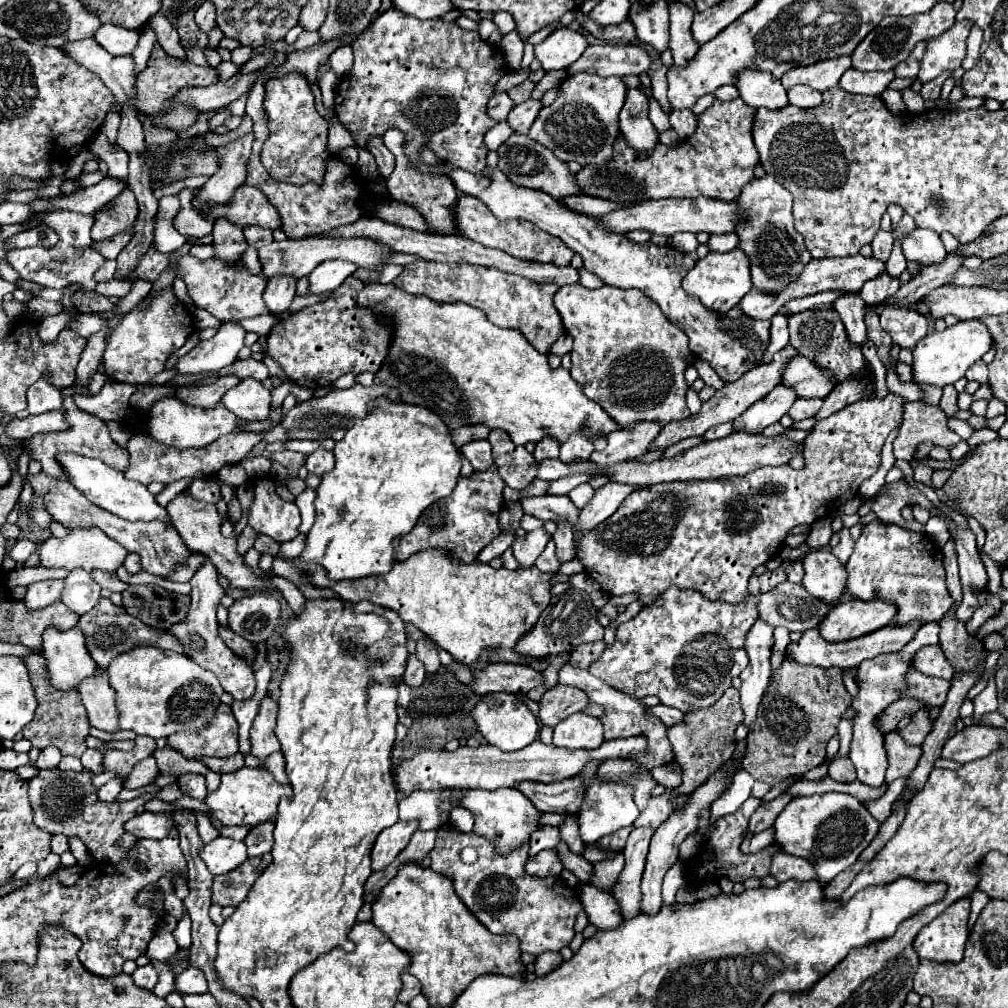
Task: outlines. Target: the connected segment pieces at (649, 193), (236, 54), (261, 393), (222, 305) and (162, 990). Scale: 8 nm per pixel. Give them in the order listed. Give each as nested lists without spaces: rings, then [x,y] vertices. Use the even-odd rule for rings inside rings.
[[[743,99],[715,101],[703,115],[693,137],[675,147],[657,143],[649,153],[637,153],[627,145],[625,137],[617,137],[613,157],[605,165],[585,165],[575,183],[583,195],[609,199],[617,203],[631,203],[643,199],[665,197],[709,197],[719,201],[735,201],[741,189],[755,179],[759,153],[753,145],[751,125],[755,109],[745,105]]]
[[[239,45],[231,52],[231,61],[236,65],[241,66],[250,59],[251,55],[252,48]]]
[[[247,377],[229,389],[221,403],[245,421],[265,421],[269,417],[271,395],[261,381]]]
[[[181,255],[177,257],[175,275],[185,281],[193,303],[209,311],[219,321],[239,321],[239,319],[269,313],[261,299],[267,281],[261,275],[249,273],[249,269],[243,265],[241,269],[233,269],[233,265],[225,265],[225,261],[217,261],[215,257],[201,261],[191,255]]]
[[[150,959],[150,964],[159,972],[159,980],[157,981],[153,991],[155,991],[159,997],[165,997],[167,993],[173,991],[175,977],[166,966],[165,962]]]

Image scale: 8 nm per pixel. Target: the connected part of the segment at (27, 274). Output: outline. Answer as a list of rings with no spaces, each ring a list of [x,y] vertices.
[[[51,211],[48,214],[38,216],[32,214],[25,223],[30,223],[39,218],[40,226],[52,228],[59,235],[59,243],[55,247],[43,249],[43,247],[27,247],[27,249],[11,249],[7,251],[7,263],[19,273],[21,279],[25,281],[35,281],[45,287],[55,287],[63,289],[69,283],[81,283],[85,289],[95,289],[95,279],[93,273],[97,267],[105,261],[101,253],[91,251],[91,225],[93,225],[93,215],[83,215],[83,213],[73,213],[73,211]]]

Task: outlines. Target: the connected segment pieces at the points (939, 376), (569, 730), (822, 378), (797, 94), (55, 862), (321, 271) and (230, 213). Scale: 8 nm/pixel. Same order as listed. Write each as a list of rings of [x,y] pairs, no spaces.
[[[979,319],[959,321],[943,331],[925,335],[913,349],[913,383],[945,387],[959,381],[965,371],[991,349],[991,333]]]
[[[583,711],[559,721],[553,731],[553,745],[567,749],[597,749],[603,743],[603,725]]]
[[[801,355],[793,357],[793,361],[789,361],[789,365],[785,365],[781,383],[789,385],[801,399],[811,399],[811,397],[823,399],[835,387],[829,371],[825,373],[825,371],[817,369],[809,359],[805,359]]]
[[[797,85],[787,91],[787,97],[791,105],[795,107],[817,107],[821,103],[821,93],[815,89],[809,89],[807,85]]]
[[[49,853],[45,859],[41,859],[39,863],[37,863],[37,875],[41,877],[41,879],[45,879],[45,877],[49,877],[57,867],[59,867],[59,855],[57,853]]]
[[[325,261],[317,265],[309,275],[309,291],[311,293],[325,293],[337,289],[353,271],[357,265],[349,261]]]
[[[241,185],[241,189],[235,191],[233,199],[227,205],[217,205],[211,217],[213,219],[227,217],[239,227],[249,227],[249,225],[259,225],[269,229],[281,227],[281,217],[277,209],[267,201],[267,197],[259,189],[249,185]]]

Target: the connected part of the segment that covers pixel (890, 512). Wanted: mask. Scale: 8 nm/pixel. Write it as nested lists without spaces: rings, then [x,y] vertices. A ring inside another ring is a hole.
[[[903,479],[889,483],[885,495],[881,495],[875,503],[873,503],[873,511],[879,517],[879,521],[887,523],[887,525],[899,525],[899,527],[909,529],[915,532],[925,533],[924,525],[919,522],[907,522],[901,517],[901,509],[909,503],[918,503],[922,507],[932,507],[932,513],[939,513],[941,518],[946,522],[948,527],[953,524],[952,519],[942,514],[928,498],[921,495],[911,483],[905,483]]]

